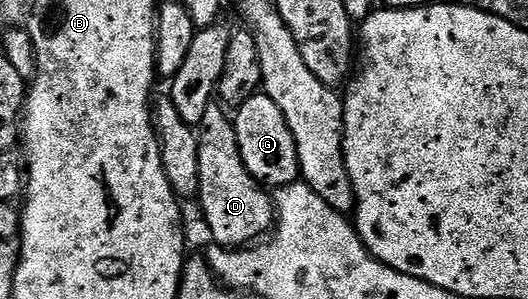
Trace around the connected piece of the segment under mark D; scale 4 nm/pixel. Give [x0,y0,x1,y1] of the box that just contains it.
[197,101,275,248]

